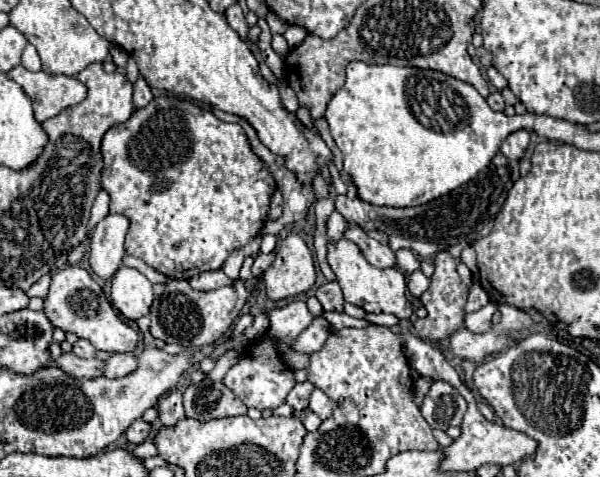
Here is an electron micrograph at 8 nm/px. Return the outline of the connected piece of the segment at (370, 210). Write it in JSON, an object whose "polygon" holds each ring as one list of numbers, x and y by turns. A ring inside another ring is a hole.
{"polygon":[[497,153,485,173,481,171,477,175,477,179,473,179,465,187,461,185,459,189,455,189,449,195,439,197,431,203,425,203,419,207,393,209,393,207,377,207,377,205,365,203,359,197,347,199,345,195,337,195,335,209,345,217,345,221,349,225,361,225,361,229,365,229,365,231,373,231,373,227,375,227,377,231,381,231,389,237,399,235,405,239,435,243,435,245,443,245,443,247,469,245,471,239,475,239,475,235,491,219,491,215,495,215,501,209,501,205,513,185,513,179,517,179,517,175,519,173,515,169,511,169,511,161,505,155],[477,209,481,215,477,215]]}

